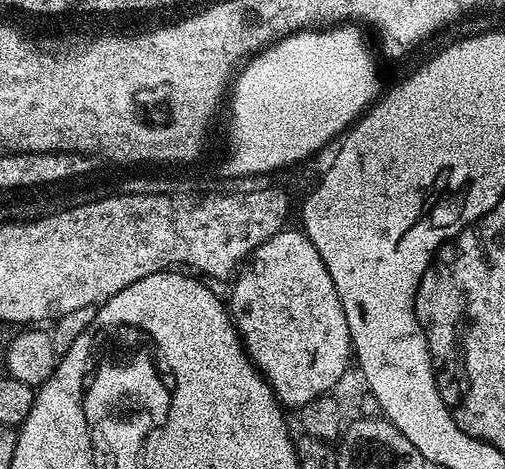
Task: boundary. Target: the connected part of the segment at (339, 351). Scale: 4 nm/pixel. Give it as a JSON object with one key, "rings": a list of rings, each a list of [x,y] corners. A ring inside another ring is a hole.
{"rings":[[[283,228],[254,250],[248,264],[233,278],[228,308],[250,360],[266,378],[279,401],[286,407],[301,407],[312,399],[327,396],[337,387],[338,381],[351,368],[352,346],[342,300],[332,283],[332,275],[328,275],[328,267],[324,267],[324,259],[320,259],[320,251],[316,251],[301,228],[290,228]]]}

